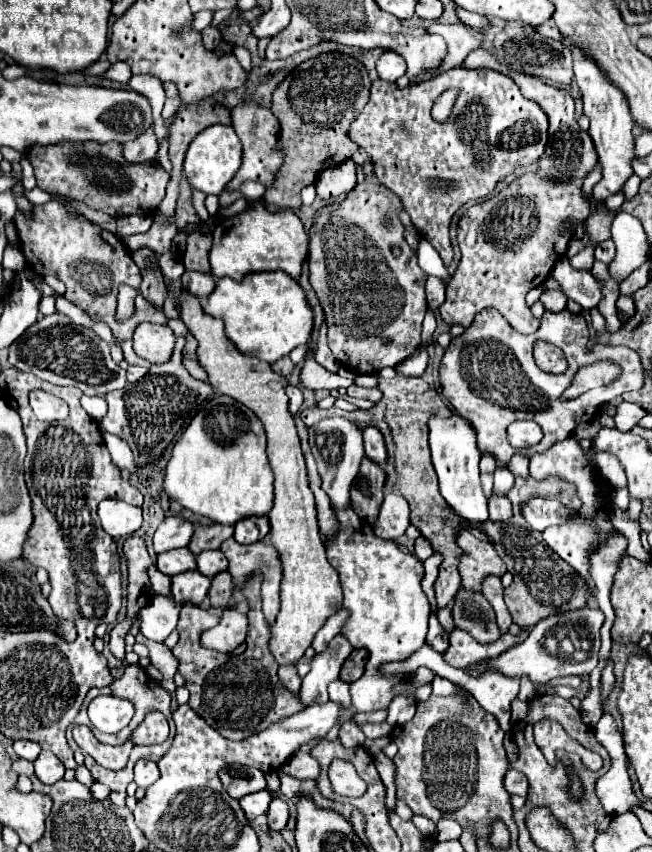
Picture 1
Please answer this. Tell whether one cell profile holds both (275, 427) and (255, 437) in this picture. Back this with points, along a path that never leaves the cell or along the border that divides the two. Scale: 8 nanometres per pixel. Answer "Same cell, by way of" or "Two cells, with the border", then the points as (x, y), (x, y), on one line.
Two cells, with the border (216, 392), (230, 395), (240, 404), (253, 410), (264, 425), (267, 436), (267, 457), (274, 477), (273, 507), (271, 507), (271, 512), (267, 516)

